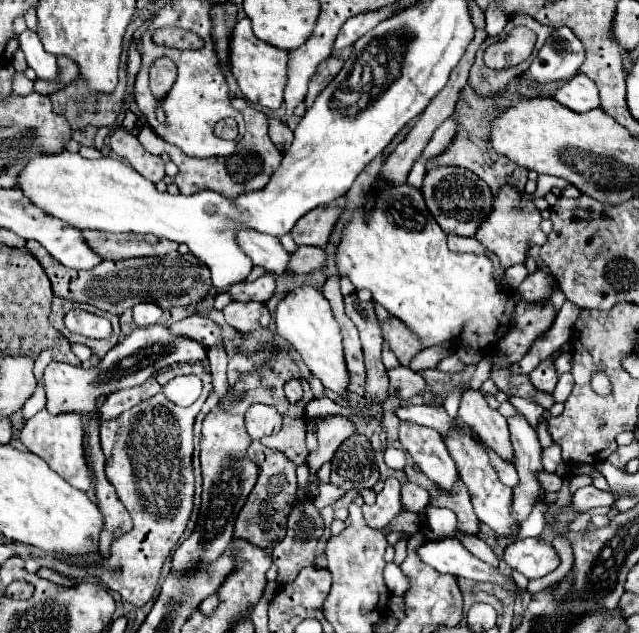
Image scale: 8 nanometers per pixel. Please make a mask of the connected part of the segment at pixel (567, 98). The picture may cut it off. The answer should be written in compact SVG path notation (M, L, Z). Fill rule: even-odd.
M579 73L571 81L567 81L565 87L557 91L555 97L559 103L573 109L575 113L587 113L601 105L597 85L589 77L579 75Z

